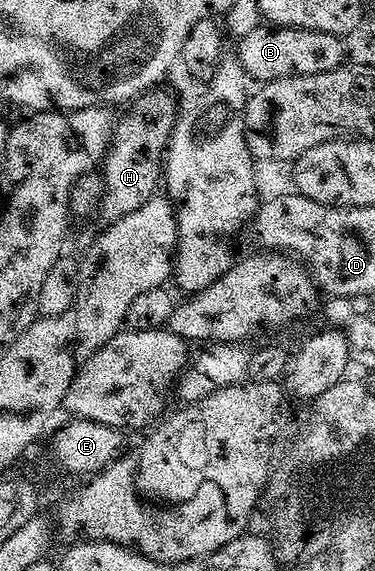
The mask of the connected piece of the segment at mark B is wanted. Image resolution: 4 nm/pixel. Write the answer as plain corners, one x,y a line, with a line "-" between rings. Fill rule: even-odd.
257,26
245,36
238,38
235,48
246,76
261,83
272,79
282,79
288,75
310,75
320,71
330,71
346,62
342,36
308,31
302,27

